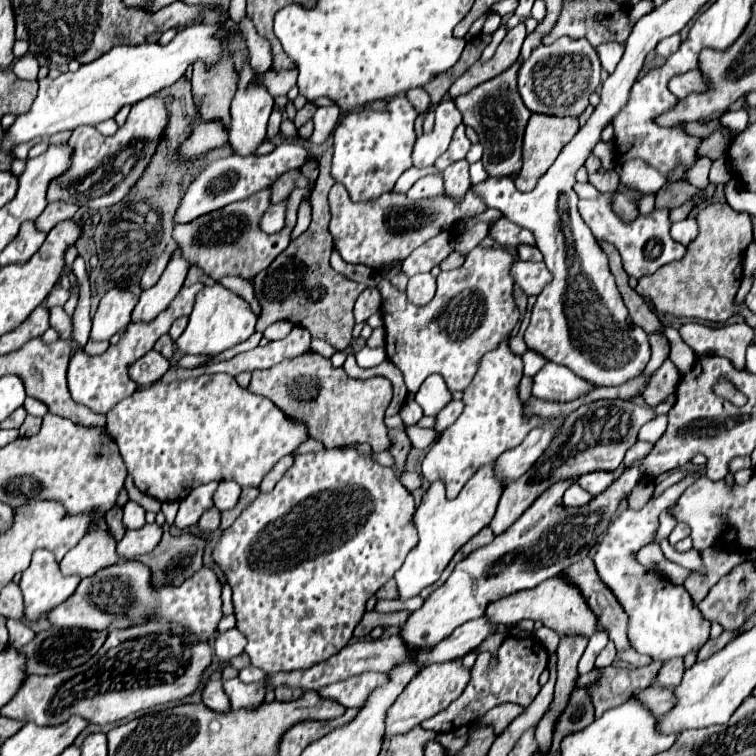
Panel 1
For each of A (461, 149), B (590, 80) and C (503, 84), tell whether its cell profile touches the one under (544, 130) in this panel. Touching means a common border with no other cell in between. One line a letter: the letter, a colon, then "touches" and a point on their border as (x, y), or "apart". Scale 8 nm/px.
A: apart
B: touches (555, 116)
C: touches (521, 146)

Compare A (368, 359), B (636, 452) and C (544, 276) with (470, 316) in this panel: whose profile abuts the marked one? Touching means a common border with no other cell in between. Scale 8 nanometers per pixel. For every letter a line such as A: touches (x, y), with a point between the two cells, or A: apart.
A: touches (385, 352)
B: apart
C: touches (510, 271)

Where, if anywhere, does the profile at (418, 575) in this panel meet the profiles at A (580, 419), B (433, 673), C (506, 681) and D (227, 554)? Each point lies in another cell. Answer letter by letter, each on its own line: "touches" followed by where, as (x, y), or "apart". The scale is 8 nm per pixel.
A: touches (496, 505)
B: apart
C: apart
D: touches (413, 546)

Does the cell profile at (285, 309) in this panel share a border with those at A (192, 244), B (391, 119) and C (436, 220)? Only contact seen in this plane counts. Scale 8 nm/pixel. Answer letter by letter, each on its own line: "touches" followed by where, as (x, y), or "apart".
A: touches (272, 261)
B: touches (330, 166)
C: touches (329, 215)

